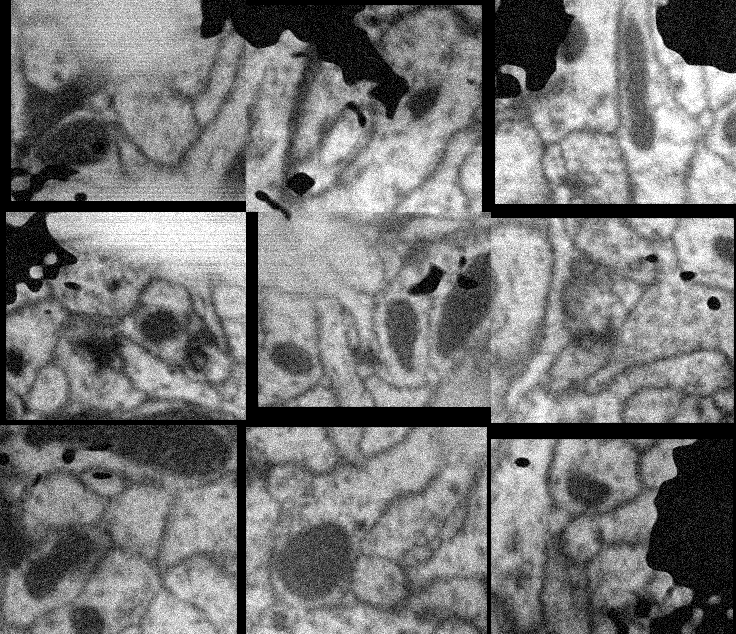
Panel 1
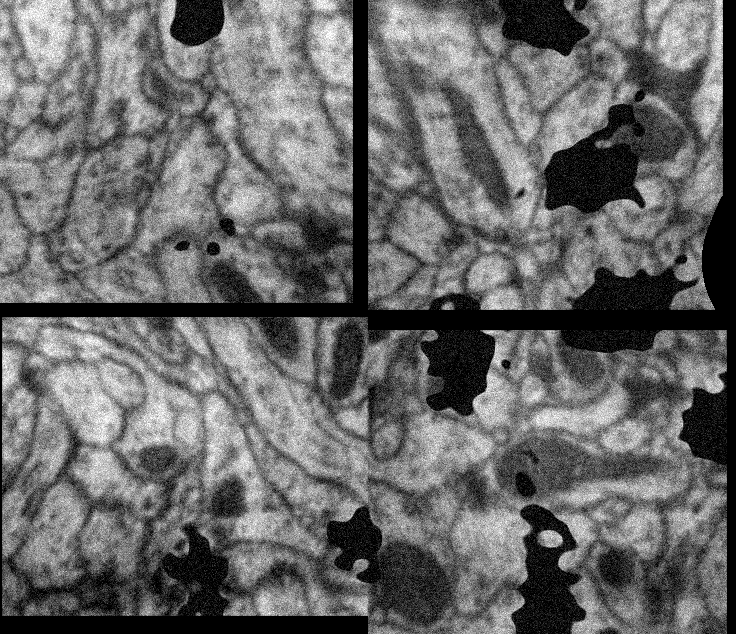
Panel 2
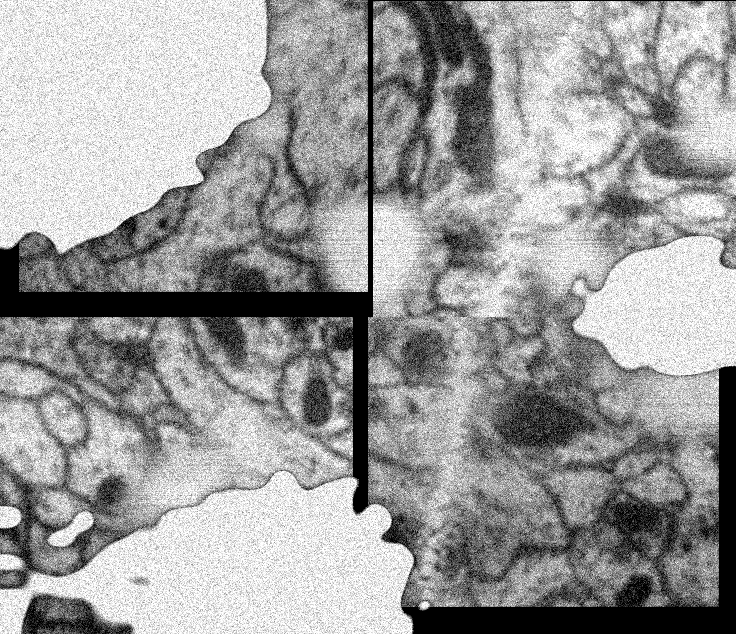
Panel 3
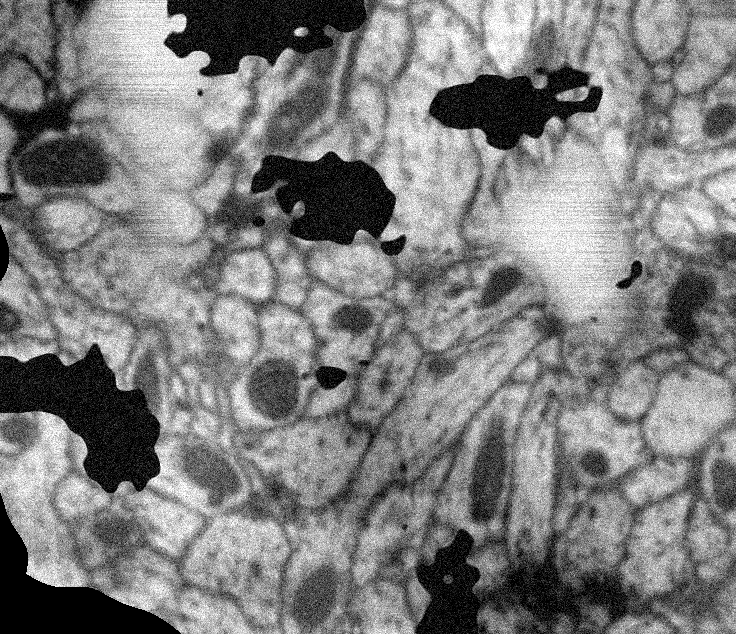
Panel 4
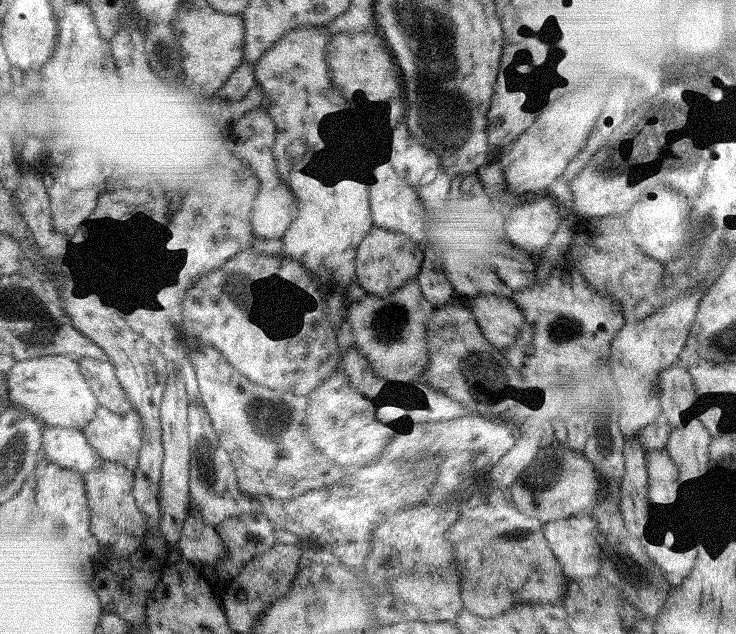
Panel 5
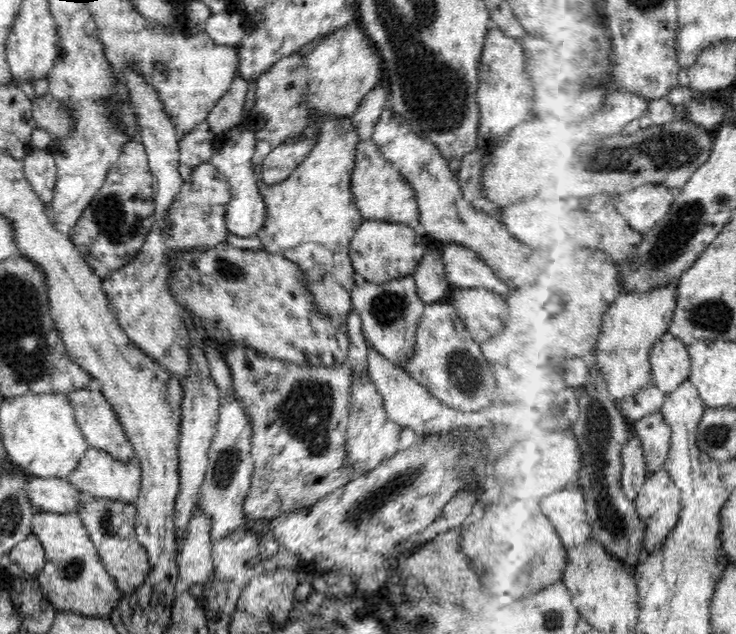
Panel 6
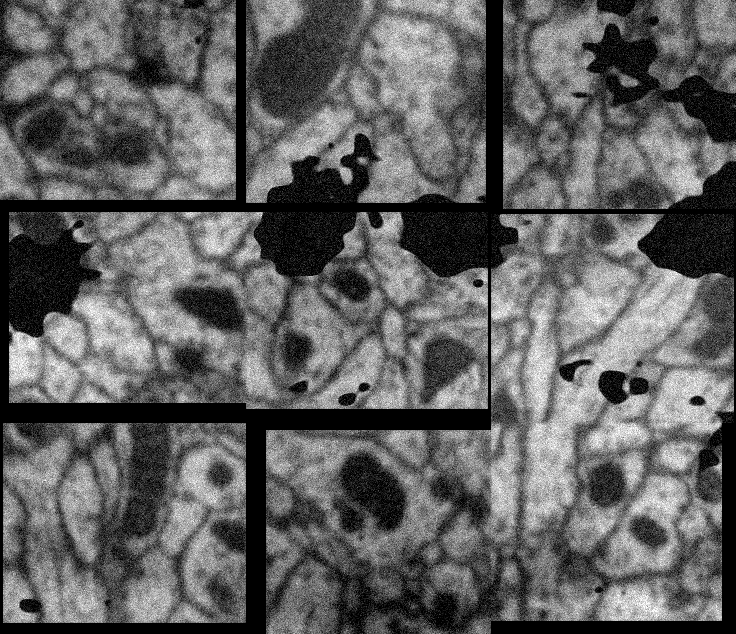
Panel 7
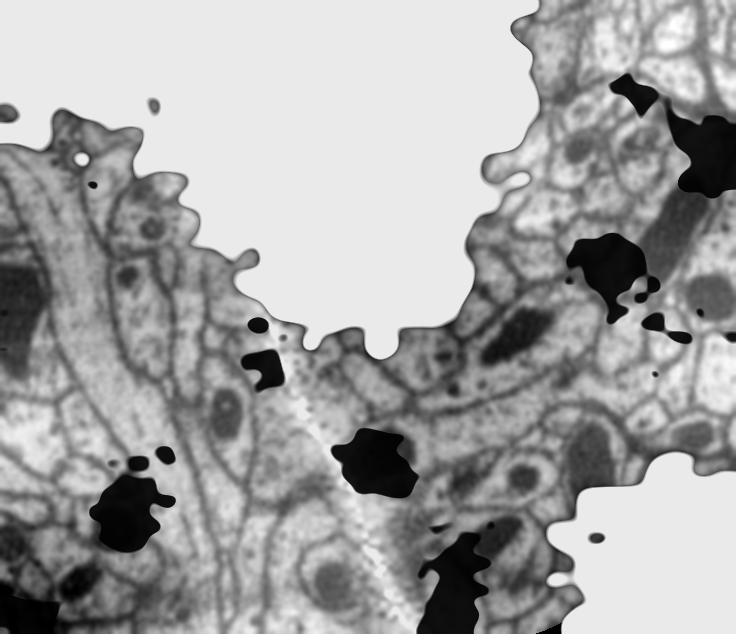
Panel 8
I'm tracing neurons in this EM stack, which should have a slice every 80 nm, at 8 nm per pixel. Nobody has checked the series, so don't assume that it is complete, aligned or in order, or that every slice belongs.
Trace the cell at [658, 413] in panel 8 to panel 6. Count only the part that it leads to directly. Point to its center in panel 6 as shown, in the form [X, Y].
[655, 435]

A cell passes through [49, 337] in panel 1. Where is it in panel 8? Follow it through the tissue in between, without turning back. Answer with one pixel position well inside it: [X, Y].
[725, 377]

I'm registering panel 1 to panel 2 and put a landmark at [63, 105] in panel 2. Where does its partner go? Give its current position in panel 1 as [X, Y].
[653, 88]

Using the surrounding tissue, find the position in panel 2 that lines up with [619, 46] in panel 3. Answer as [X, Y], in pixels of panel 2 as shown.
[609, 14]

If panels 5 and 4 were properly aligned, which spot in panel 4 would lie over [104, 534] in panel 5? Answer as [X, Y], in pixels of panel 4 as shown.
[602, 562]

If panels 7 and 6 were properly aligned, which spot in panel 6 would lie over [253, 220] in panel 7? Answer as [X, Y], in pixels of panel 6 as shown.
[470, 244]

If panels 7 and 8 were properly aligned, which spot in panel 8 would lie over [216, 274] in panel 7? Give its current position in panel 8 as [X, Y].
[529, 294]

